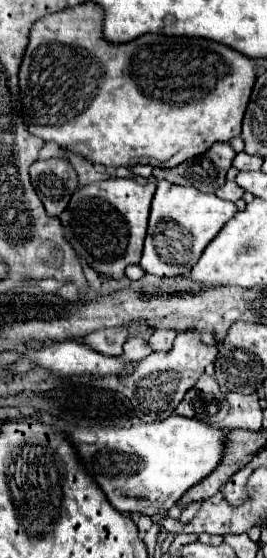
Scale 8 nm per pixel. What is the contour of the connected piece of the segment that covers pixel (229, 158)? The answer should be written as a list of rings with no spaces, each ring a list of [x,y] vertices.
[[[214,143],[206,153],[188,159],[172,169],[154,169],[156,179],[166,179],[176,185],[190,185],[200,191],[216,191],[226,181],[226,171],[232,167],[236,151],[230,143]]]

